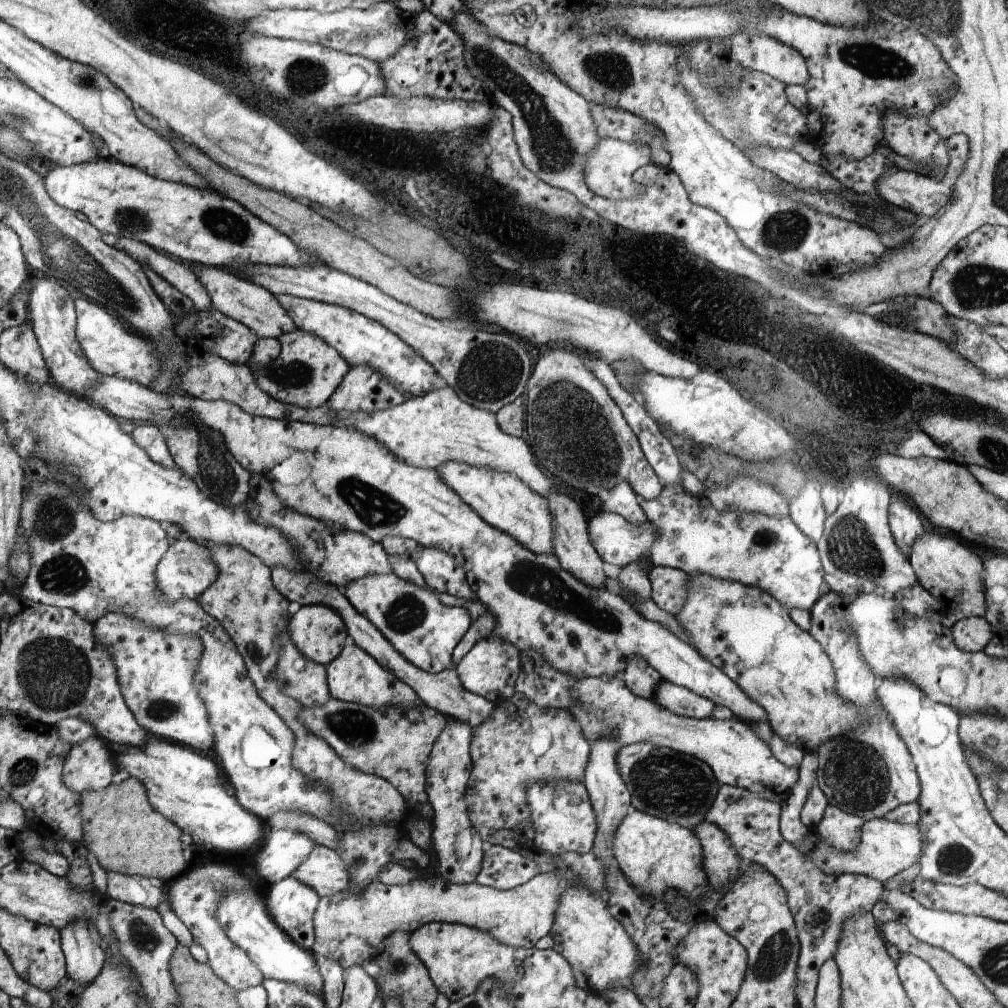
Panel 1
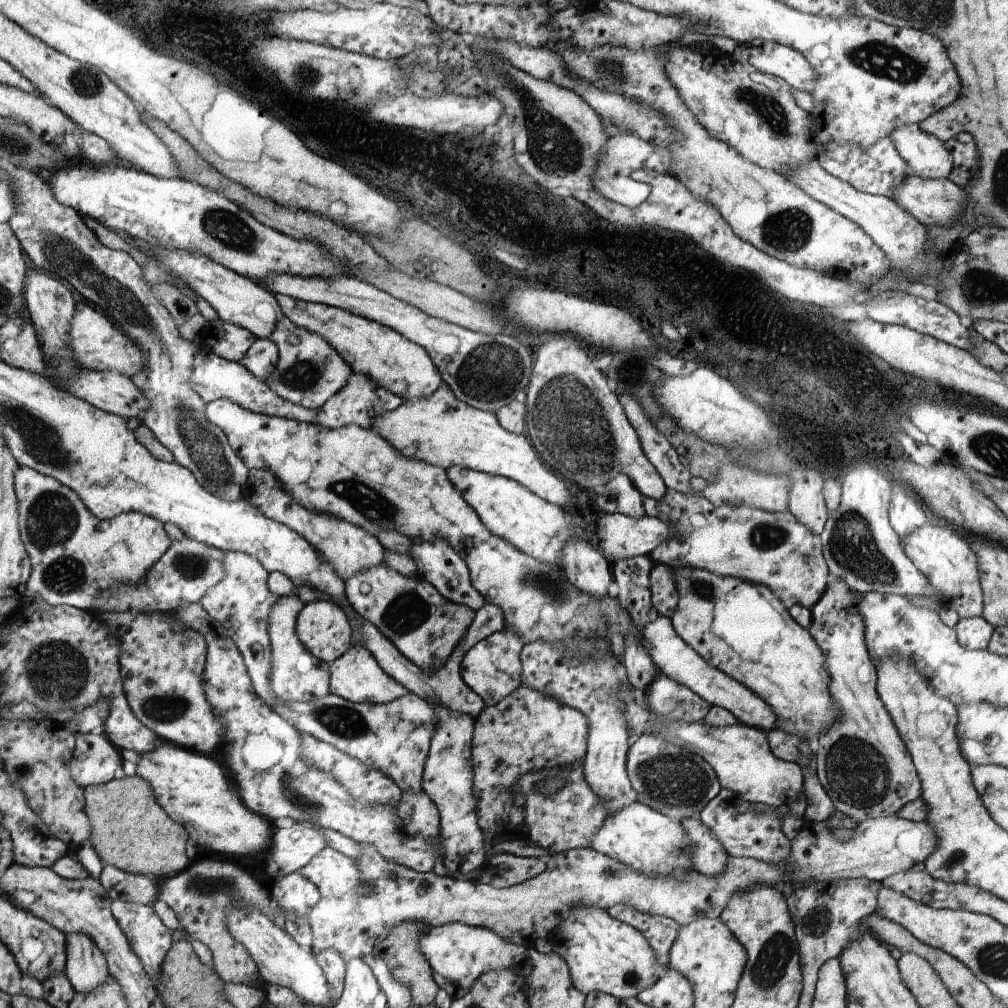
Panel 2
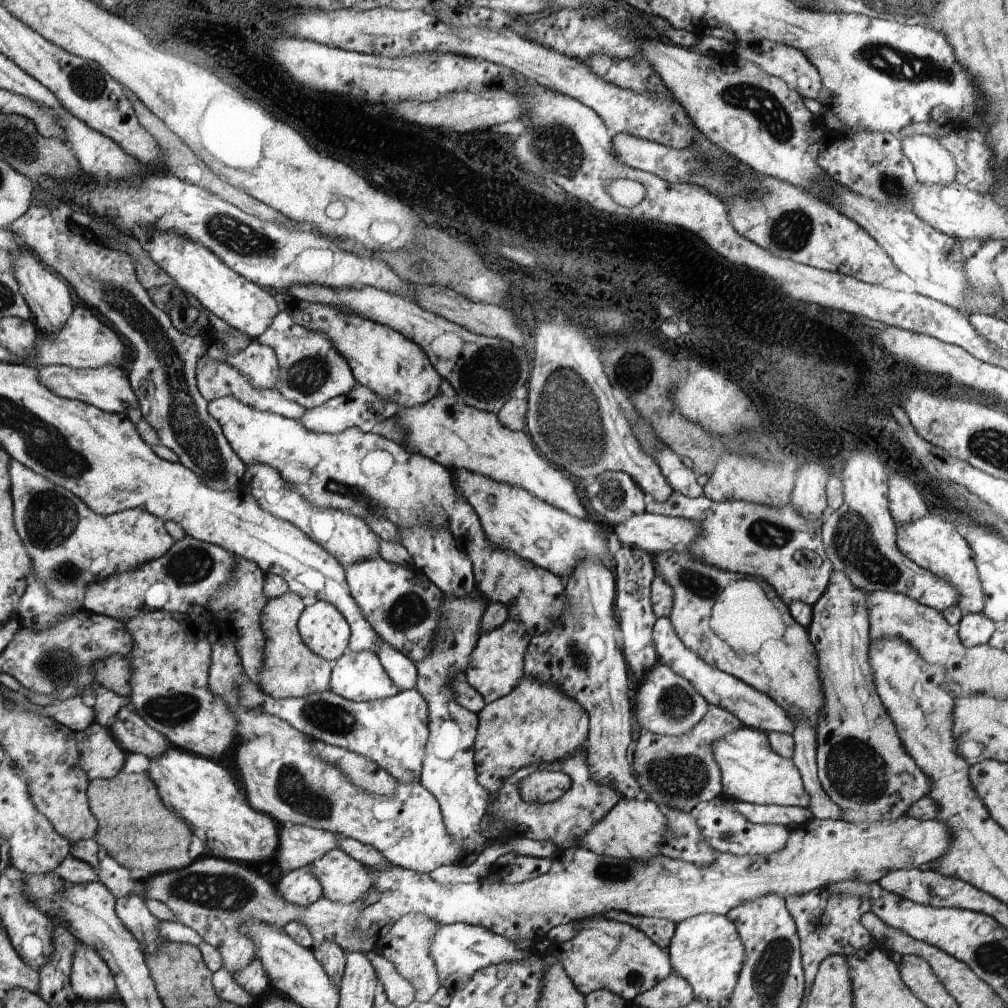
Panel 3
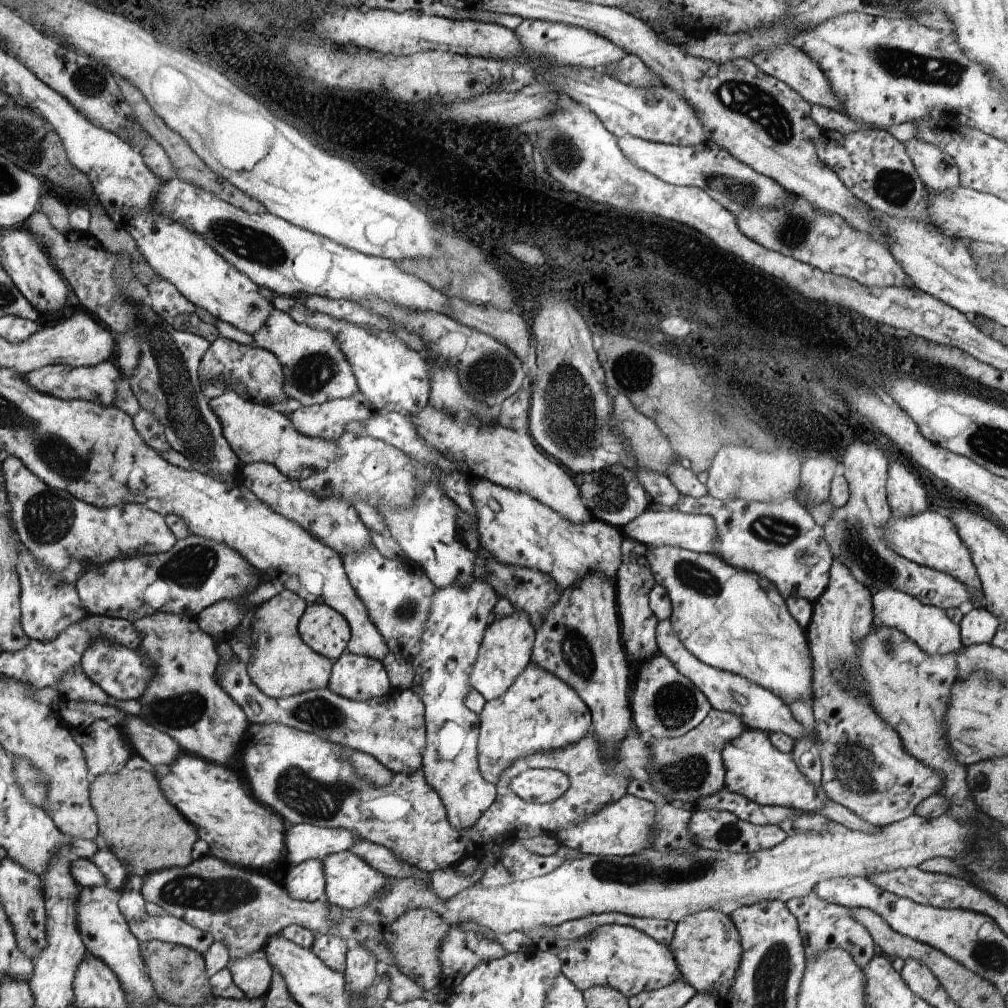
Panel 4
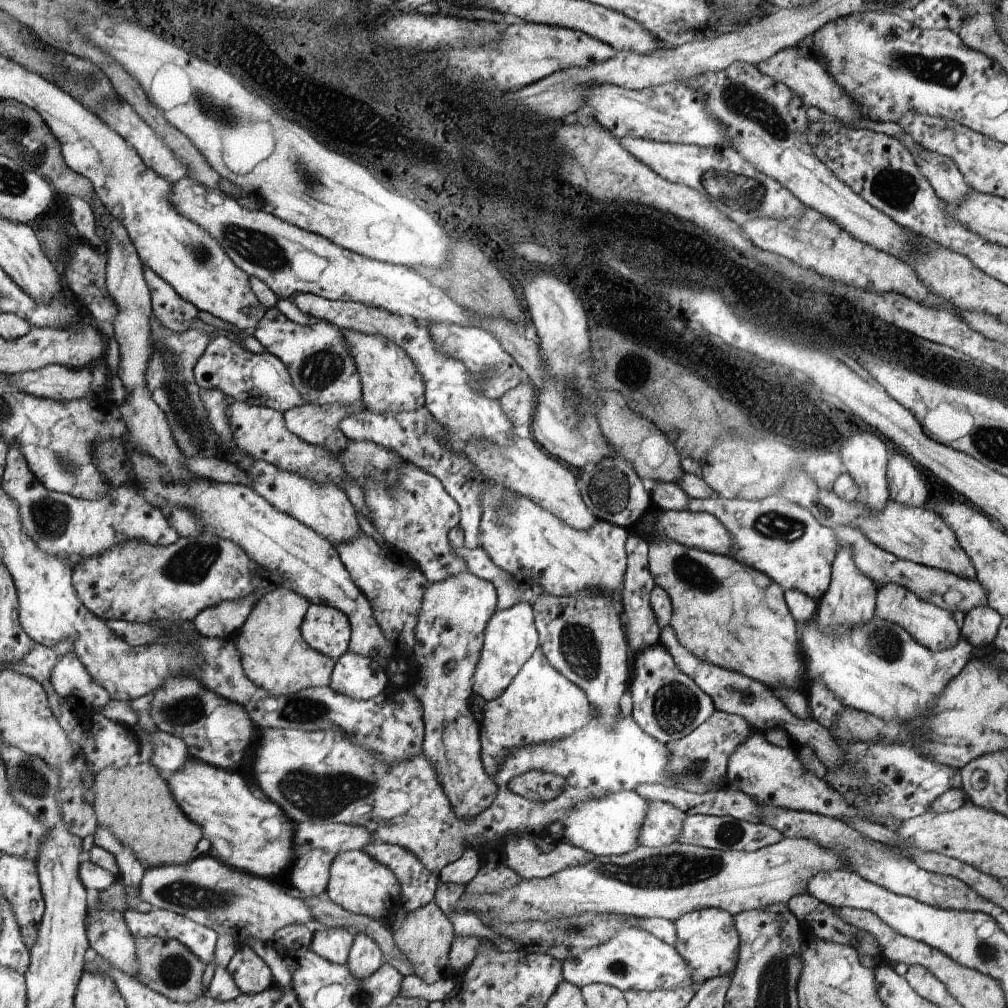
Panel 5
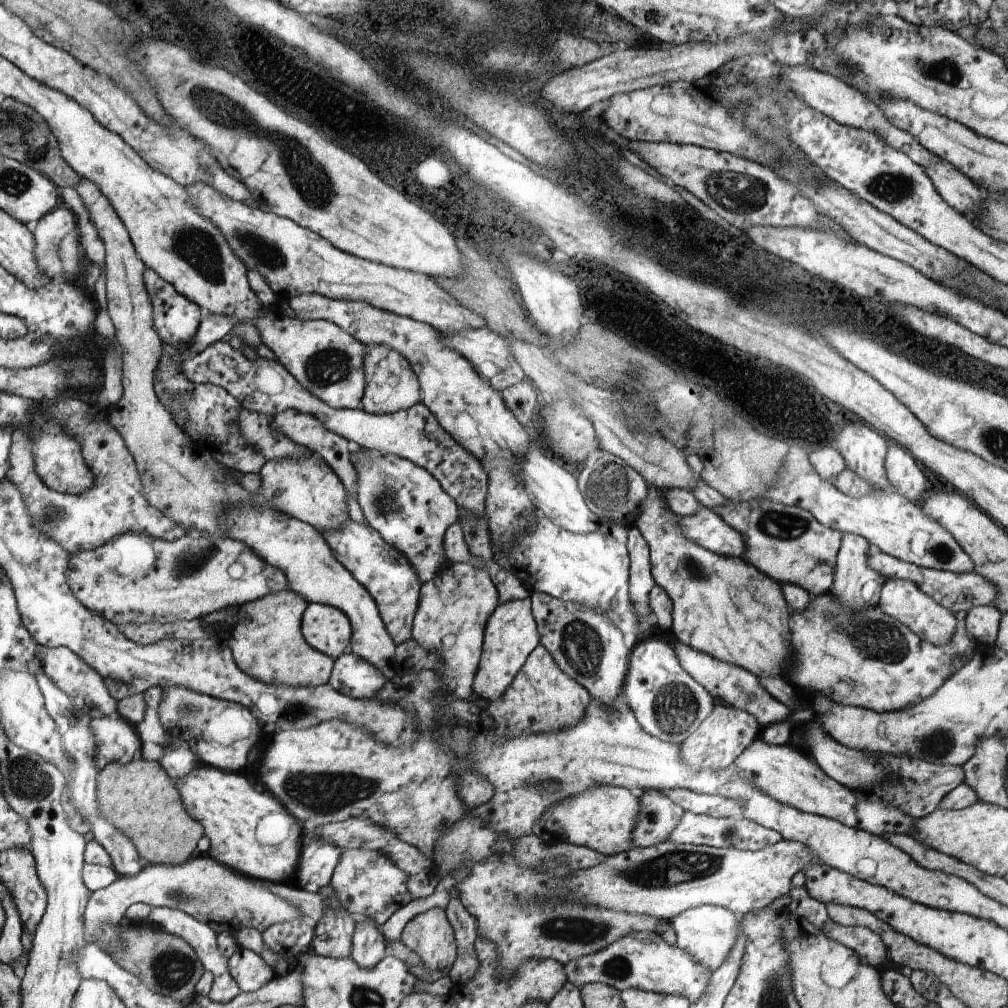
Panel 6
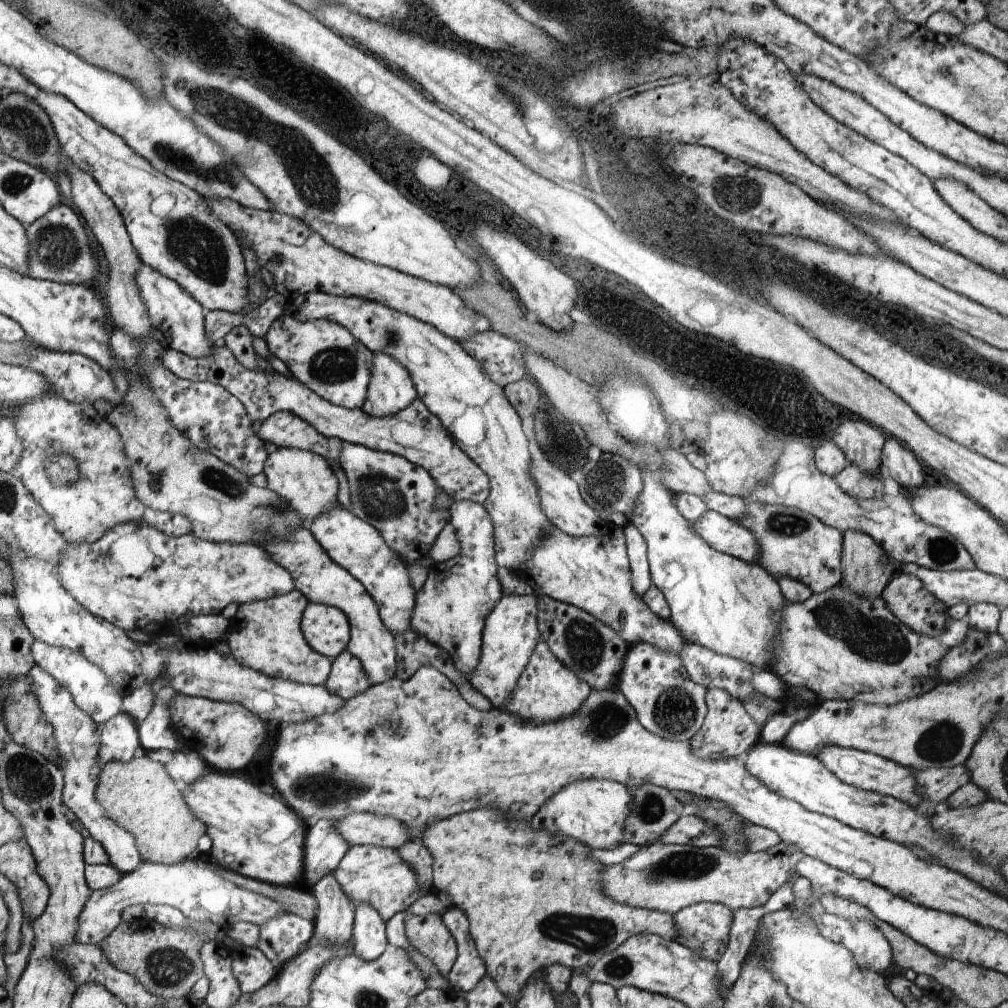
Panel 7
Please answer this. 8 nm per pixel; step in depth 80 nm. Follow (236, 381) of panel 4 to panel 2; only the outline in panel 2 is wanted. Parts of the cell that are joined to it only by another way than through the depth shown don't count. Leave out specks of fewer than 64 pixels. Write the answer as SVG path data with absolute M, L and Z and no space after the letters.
M256 338L238 362L264 382L278 362L278 347L269 338Z

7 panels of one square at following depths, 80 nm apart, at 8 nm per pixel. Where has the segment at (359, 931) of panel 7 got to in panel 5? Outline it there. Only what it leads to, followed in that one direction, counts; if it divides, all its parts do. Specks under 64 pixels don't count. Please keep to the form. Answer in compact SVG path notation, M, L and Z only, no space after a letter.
M355 935L346 966L357 979L369 978L381 966L381 952L366 935Z

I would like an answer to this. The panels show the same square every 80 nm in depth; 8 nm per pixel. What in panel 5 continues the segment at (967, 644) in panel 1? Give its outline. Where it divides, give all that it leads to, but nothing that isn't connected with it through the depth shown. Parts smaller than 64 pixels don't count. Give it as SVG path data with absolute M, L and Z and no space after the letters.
M987 605L973 607L964 614L961 636L972 647L989 646L996 635L1000 616Z

